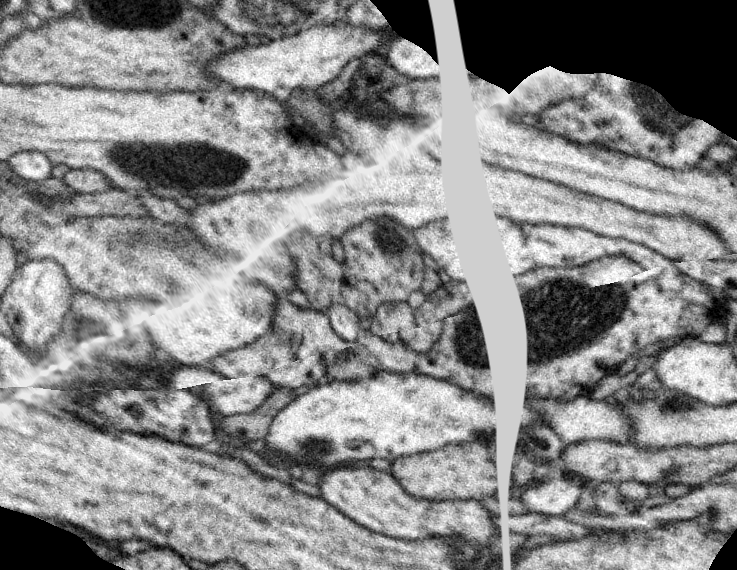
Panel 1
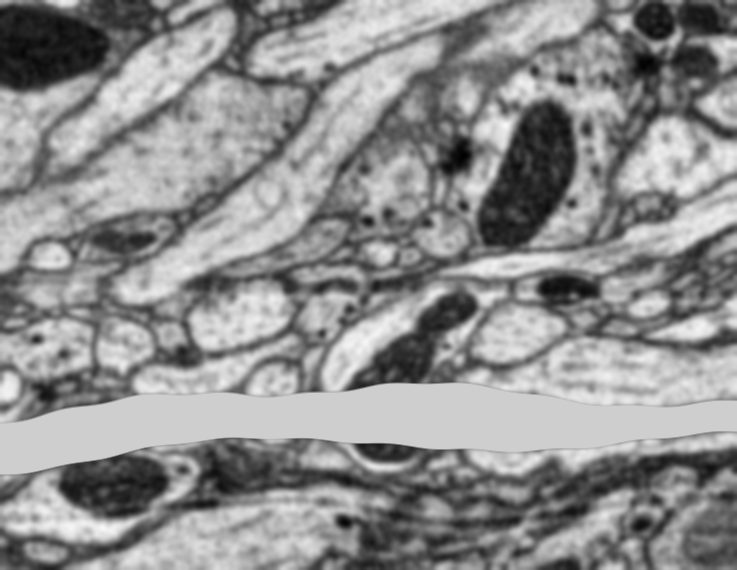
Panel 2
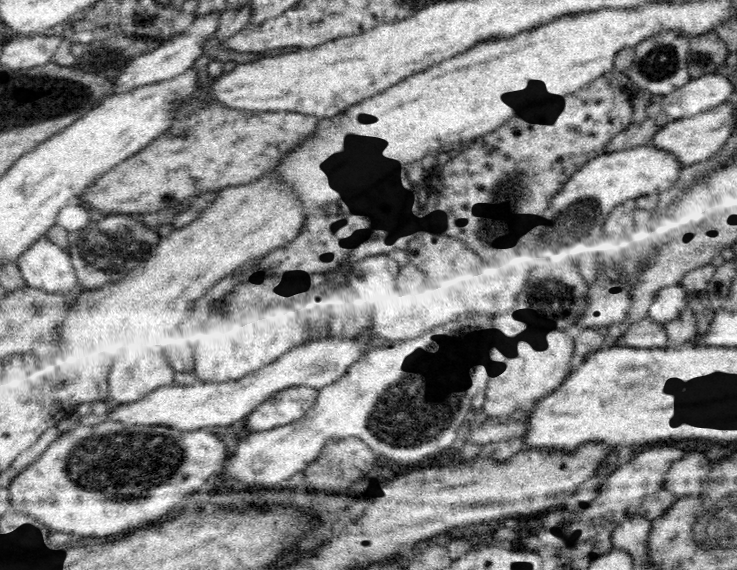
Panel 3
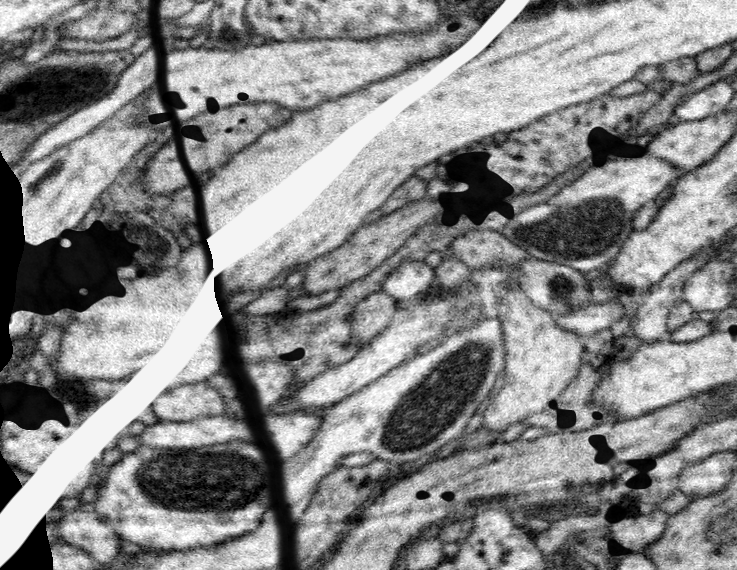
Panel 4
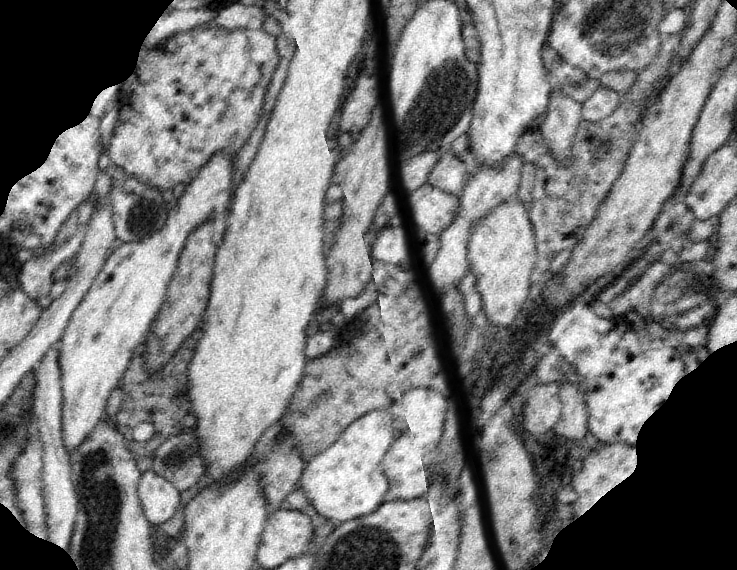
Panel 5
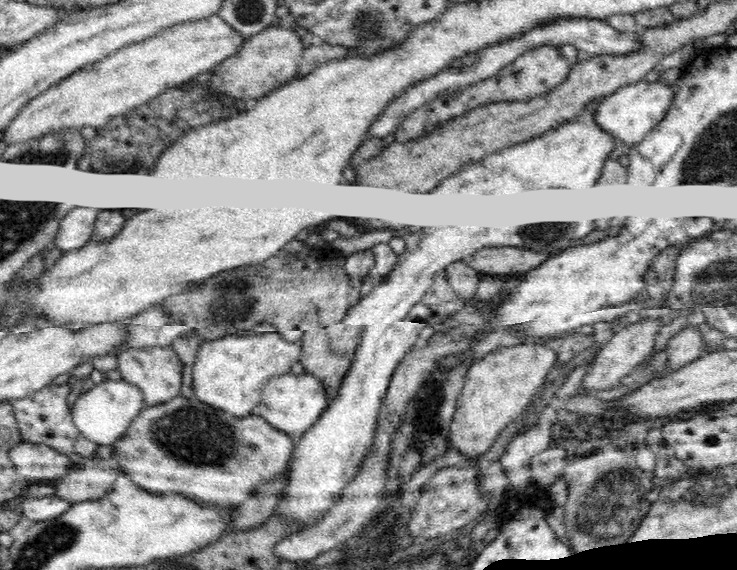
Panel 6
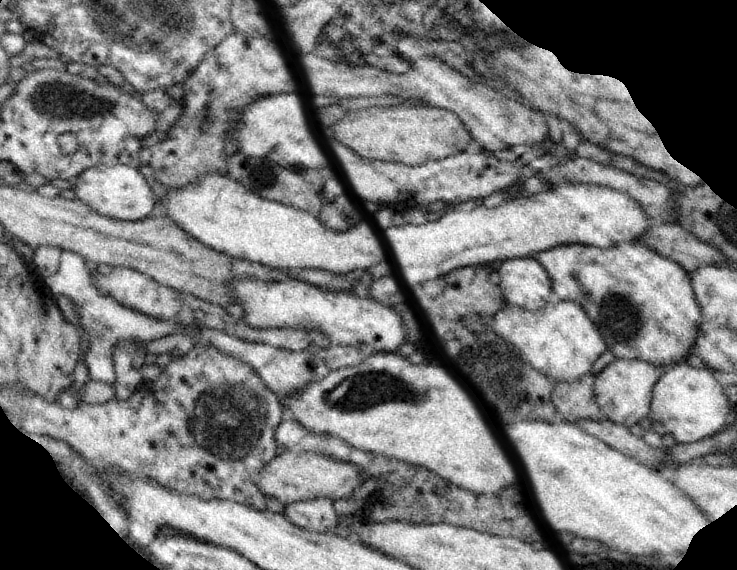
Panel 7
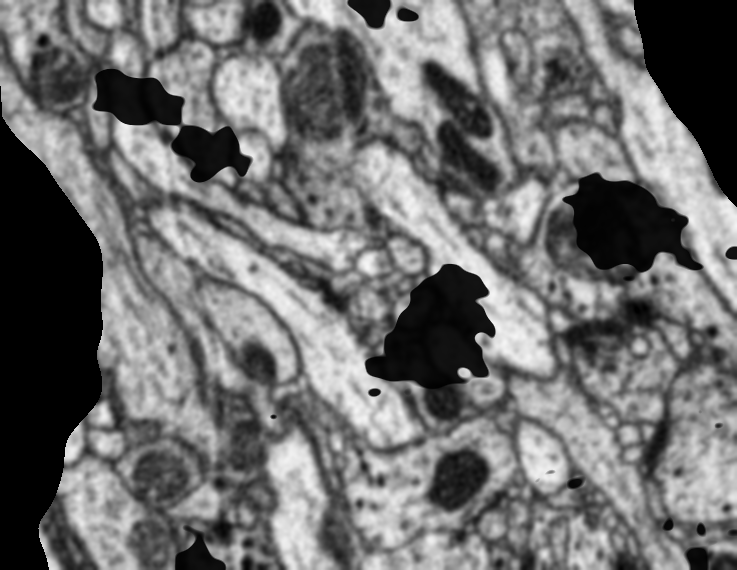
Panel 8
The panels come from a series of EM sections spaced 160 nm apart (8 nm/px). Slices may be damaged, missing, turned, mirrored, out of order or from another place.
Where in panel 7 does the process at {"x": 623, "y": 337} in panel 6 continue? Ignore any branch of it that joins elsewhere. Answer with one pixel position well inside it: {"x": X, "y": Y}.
{"x": 498, "y": 123}

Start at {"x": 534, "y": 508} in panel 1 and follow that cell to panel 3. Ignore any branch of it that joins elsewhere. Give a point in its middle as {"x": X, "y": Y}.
{"x": 669, "y": 304}

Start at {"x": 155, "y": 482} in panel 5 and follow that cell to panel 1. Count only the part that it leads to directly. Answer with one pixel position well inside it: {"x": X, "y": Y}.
{"x": 34, "y": 166}

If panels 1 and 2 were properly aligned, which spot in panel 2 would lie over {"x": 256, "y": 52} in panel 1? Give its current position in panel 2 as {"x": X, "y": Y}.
{"x": 182, "y": 37}

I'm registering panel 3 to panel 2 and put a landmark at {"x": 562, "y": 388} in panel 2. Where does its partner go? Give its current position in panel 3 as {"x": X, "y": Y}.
{"x": 582, "y": 415}

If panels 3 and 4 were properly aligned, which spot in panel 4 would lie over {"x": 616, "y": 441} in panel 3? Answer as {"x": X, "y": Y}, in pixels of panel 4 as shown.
{"x": 639, "y": 432}

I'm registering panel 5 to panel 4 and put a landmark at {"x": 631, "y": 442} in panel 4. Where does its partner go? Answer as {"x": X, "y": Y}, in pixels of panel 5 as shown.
{"x": 636, "y": 210}

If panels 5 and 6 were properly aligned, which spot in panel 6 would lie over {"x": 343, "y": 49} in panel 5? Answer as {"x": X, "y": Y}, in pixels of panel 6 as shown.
{"x": 477, "y": 60}

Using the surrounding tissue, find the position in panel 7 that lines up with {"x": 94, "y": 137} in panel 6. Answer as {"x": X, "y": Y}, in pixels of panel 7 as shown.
{"x": 531, "y": 538}

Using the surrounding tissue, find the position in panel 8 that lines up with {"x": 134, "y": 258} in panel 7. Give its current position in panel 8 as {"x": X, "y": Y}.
{"x": 580, "y": 411}

